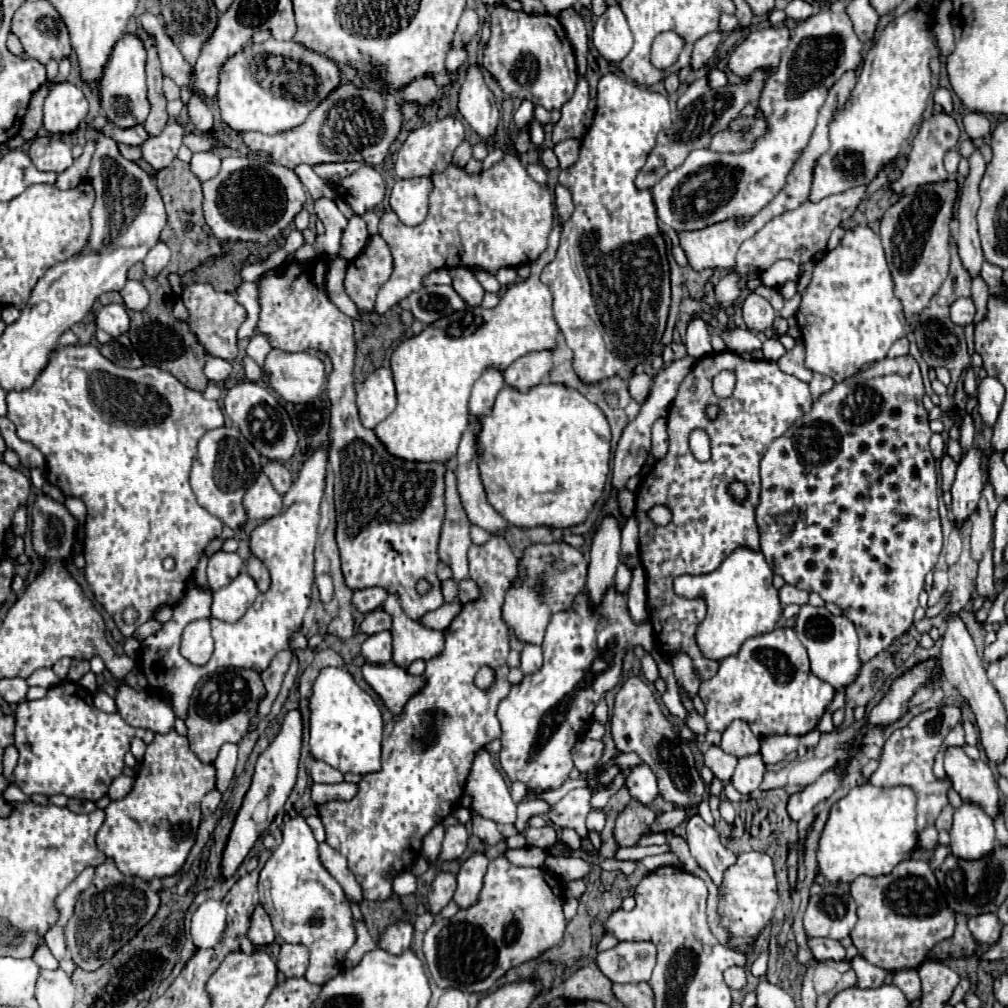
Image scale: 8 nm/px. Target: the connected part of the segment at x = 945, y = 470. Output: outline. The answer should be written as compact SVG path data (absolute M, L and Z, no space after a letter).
M944 453L944 457L942 457L942 463L940 463L940 475L942 475L942 491L950 491L950 487L952 487L952 481L954 481L954 477L956 477L956 467L958 467L958 463L948 455L948 453Z

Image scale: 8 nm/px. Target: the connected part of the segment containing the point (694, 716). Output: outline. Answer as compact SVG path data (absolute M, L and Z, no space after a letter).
M682 697L682 701L684 701L684 705L688 707L688 711L690 711L690 715L688 715L688 719L686 719L686 725L696 733L696 735L706 735L708 733L708 727L706 727L706 721L694 711L694 707L692 707L692 701L690 699L686 699L686 697Z

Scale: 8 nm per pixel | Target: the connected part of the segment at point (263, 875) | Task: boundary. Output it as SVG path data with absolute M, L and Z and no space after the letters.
M304 817L290 819L282 829L282 843L272 851L260 871L260 905L272 919L274 931L284 943L300 943L310 951L306 979L316 985L328 983L344 967L344 955L356 941L350 899L338 881L324 869L314 839Z

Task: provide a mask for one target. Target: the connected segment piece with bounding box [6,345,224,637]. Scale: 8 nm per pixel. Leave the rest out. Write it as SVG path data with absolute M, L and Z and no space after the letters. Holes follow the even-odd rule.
M70 345L70 347L62 347L58 351L52 353L48 367L42 371L42 375L36 379L36 383L26 389L26 391L10 391L6 397L8 403L8 419L16 425L18 437L36 445L38 449L42 449L44 457L46 457L46 481L56 485L64 495L68 497L78 497L84 501L84 505L88 507L88 517L84 523L84 559L86 559L86 567L84 567L84 575L86 575L86 583L90 587L90 591L94 593L96 601L112 615L116 627L120 629L120 633L124 637L130 637L138 625L142 625L144 621L152 619L152 615L156 613L156 609L160 605L168 605L174 607L176 601L180 601L180 597L184 597L186 589L188 589L188 581L192 579L192 573L196 569L196 563L200 559L200 555L204 553L206 545L220 537L222 533L222 521L218 517L214 517L212 513L208 513L204 507L198 505L192 489L190 489L190 469L192 469L192 461L196 455L196 445L200 441L200 437L216 427L224 425L224 415L220 411L218 401L208 401L202 397L200 391L192 391L188 389L184 383L180 383L172 373L162 371L158 367L140 367L140 369L124 369L114 365L112 361L108 361L96 347L92 345ZM166 557L172 557L176 561L176 569L166 571L162 567L162 561ZM126 607L134 607L138 609L140 617L138 623L134 625L126 625L122 621L122 611Z

